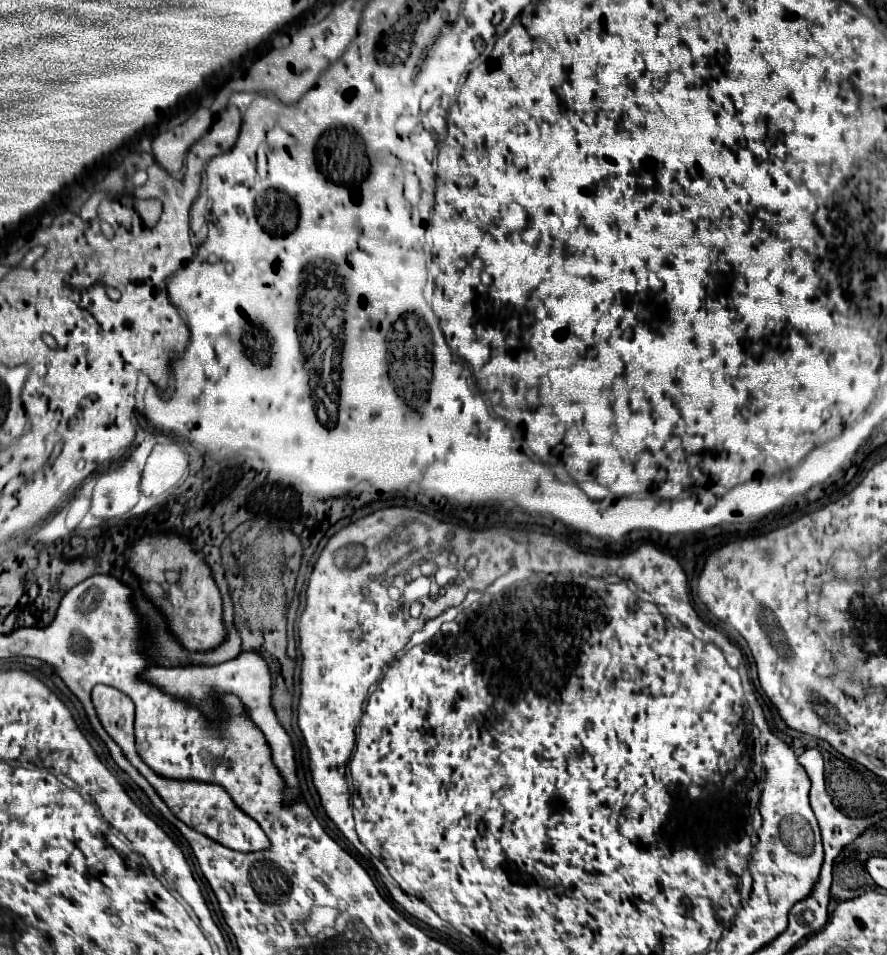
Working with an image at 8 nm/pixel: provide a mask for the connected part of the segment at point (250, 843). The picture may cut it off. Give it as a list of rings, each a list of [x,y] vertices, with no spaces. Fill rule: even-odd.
[[[134,766],[134,768],[140,770],[140,774],[150,782],[150,786],[166,802],[166,806],[176,810],[178,820],[182,820],[186,826],[194,828],[196,832],[202,832],[208,838],[212,838],[212,840],[220,842],[222,846],[236,850],[236,852],[262,852],[262,850],[270,848],[270,840],[264,834],[264,830],[252,818],[248,818],[242,810],[236,810],[236,804],[220,786],[204,784],[204,782],[164,780],[164,778],[156,776],[148,766]]]

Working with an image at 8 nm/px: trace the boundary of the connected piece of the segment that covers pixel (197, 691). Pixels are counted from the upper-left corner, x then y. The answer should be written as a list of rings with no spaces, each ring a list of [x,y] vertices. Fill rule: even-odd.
[[[256,650],[242,652],[240,656],[236,656],[228,662],[222,662],[218,666],[178,666],[178,668],[156,666],[156,670],[152,670],[152,674],[148,674],[148,678],[152,678],[152,682],[156,682],[156,686],[160,686],[160,690],[168,690],[168,694],[180,694],[180,698],[184,698],[184,702],[200,702],[200,706],[204,706],[204,714],[212,714],[212,718],[220,718],[220,708],[216,706],[214,700],[222,698],[224,694],[236,694],[240,698],[248,718],[264,734],[264,738],[272,750],[272,762],[274,762],[274,766],[278,766],[280,776],[286,782],[284,806],[292,806],[300,798],[302,790],[300,790],[300,782],[298,782],[294,744],[274,712],[272,672],[260,652],[256,652]]]

